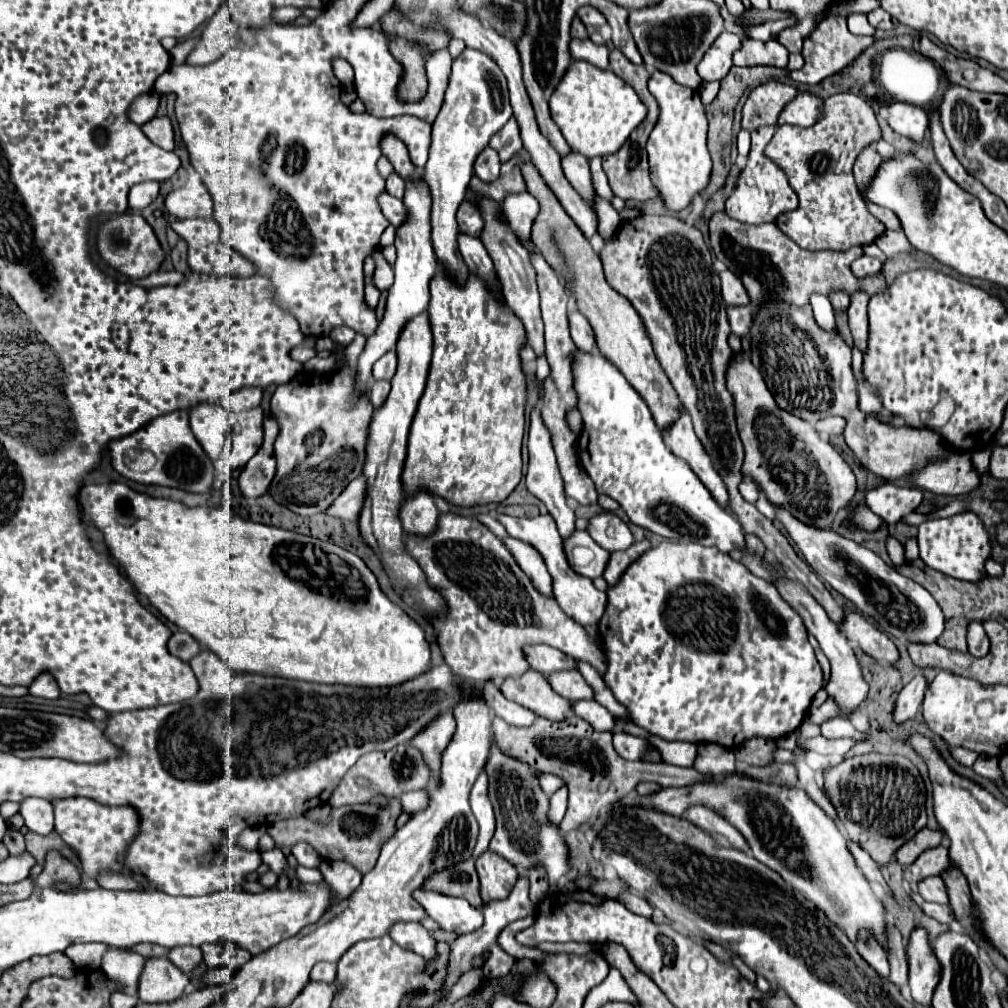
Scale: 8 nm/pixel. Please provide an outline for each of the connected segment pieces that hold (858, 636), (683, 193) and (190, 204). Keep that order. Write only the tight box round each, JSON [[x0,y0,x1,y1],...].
[[841,612,899,664],[647,72,713,212],[165,164,213,220]]

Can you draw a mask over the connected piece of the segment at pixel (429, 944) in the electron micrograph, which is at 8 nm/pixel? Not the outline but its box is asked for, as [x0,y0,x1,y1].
[389,922,437,960]

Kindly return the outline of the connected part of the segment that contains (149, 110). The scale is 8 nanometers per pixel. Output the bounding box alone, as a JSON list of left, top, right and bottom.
[129,92,159,124]

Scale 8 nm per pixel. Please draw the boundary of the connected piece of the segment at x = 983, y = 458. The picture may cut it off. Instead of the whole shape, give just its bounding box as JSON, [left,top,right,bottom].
[973,450,989,474]

